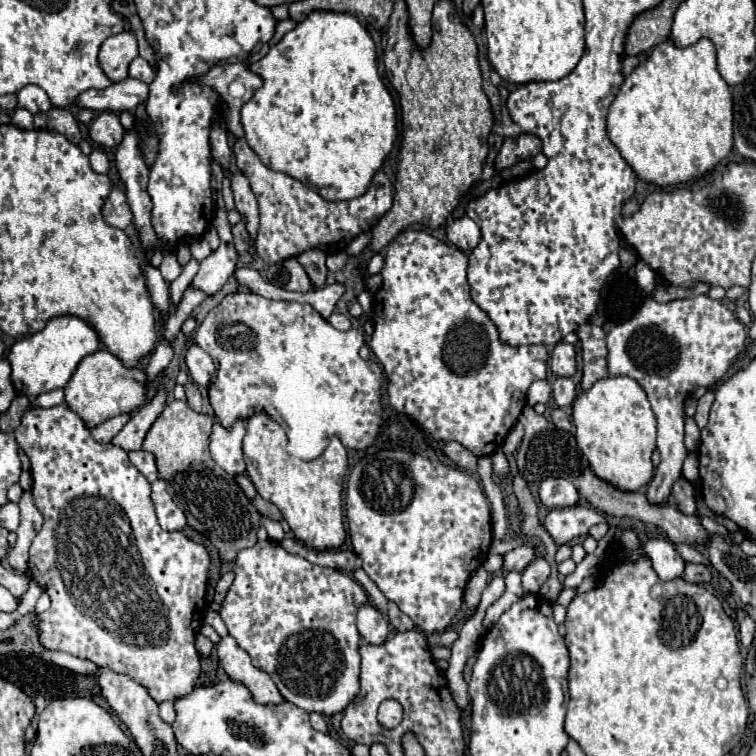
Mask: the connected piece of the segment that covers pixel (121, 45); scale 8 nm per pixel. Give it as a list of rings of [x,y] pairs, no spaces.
[[[121,32],[121,34],[109,36],[101,44],[99,66],[111,82],[121,82],[127,78],[127,66],[135,56],[139,56],[135,34],[133,32]]]

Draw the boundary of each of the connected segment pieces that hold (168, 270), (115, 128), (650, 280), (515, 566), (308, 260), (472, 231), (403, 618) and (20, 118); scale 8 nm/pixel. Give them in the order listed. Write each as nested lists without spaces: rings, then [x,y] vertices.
[[[173,254],[163,256],[163,262],[161,262],[159,270],[161,270],[161,274],[163,274],[163,278],[167,282],[173,282],[181,274],[181,266],[179,266],[179,262],[177,262],[177,258]]]
[[[101,112],[97,118],[93,118],[91,130],[89,130],[91,140],[107,148],[119,146],[119,142],[123,140],[123,134],[125,134],[125,128],[121,126],[119,114],[115,112]]]
[[[637,262],[635,266],[635,274],[637,274],[637,284],[643,292],[651,294],[655,288],[655,272],[645,264],[645,262]]]
[[[535,546],[513,548],[503,554],[503,572],[511,572],[511,570],[523,572],[523,568],[527,568],[535,558],[537,558]]]
[[[307,250],[303,256],[297,256],[299,264],[303,264],[309,280],[313,286],[323,286],[327,278],[327,268],[325,268],[325,254],[321,250]]]
[[[463,216],[455,220],[451,226],[447,226],[447,238],[465,254],[469,254],[481,240],[481,230],[479,226],[469,218]]]
[[[389,602],[389,622],[391,622],[393,628],[399,630],[399,632],[405,632],[405,630],[413,630],[413,628],[415,628],[415,622],[413,622],[407,614],[403,614],[403,612],[397,608],[395,602]]]
[[[17,108],[15,112],[13,112],[13,120],[11,120],[17,128],[21,128],[21,130],[33,130],[33,114],[29,114],[27,110],[23,110],[23,108]]]

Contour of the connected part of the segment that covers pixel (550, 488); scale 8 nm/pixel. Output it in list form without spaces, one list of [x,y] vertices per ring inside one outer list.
[[[547,478],[539,486],[539,500],[547,508],[563,508],[563,506],[575,506],[579,494],[577,488],[565,478]]]

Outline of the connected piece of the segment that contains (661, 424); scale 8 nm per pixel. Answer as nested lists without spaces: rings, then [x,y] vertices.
[[[695,296],[685,300],[673,300],[659,304],[647,298],[639,312],[609,330],[609,374],[621,374],[633,378],[647,394],[653,414],[657,418],[657,448],[661,452],[661,464],[645,490],[649,504],[663,504],[675,480],[681,476],[687,448],[683,444],[683,420],[685,398],[697,386],[717,384],[729,370],[733,358],[745,348],[747,332],[735,314],[709,296]]]

